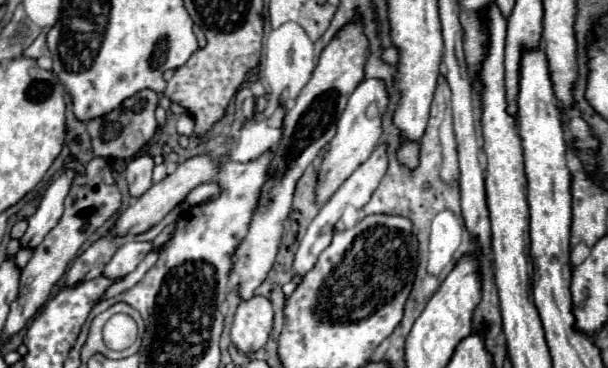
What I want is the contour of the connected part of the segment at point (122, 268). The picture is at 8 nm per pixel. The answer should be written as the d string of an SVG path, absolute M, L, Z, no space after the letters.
M127 241L115 251L113 259L105 265L103 275L109 279L119 279L129 275L131 271L135 271L135 267L151 249L153 249L151 241Z

